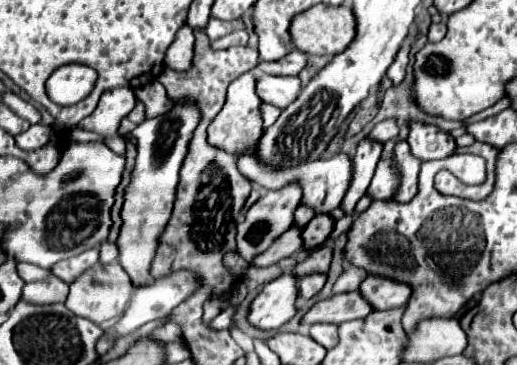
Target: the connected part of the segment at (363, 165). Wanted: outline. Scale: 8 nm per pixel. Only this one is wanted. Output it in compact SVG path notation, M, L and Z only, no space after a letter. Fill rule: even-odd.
M362 139L356 147L356 153L352 155L352 181L350 189L342 199L342 211L352 215L358 199L366 193L366 187L370 185L370 179L374 177L376 163L380 161L382 143L372 143L368 139Z

